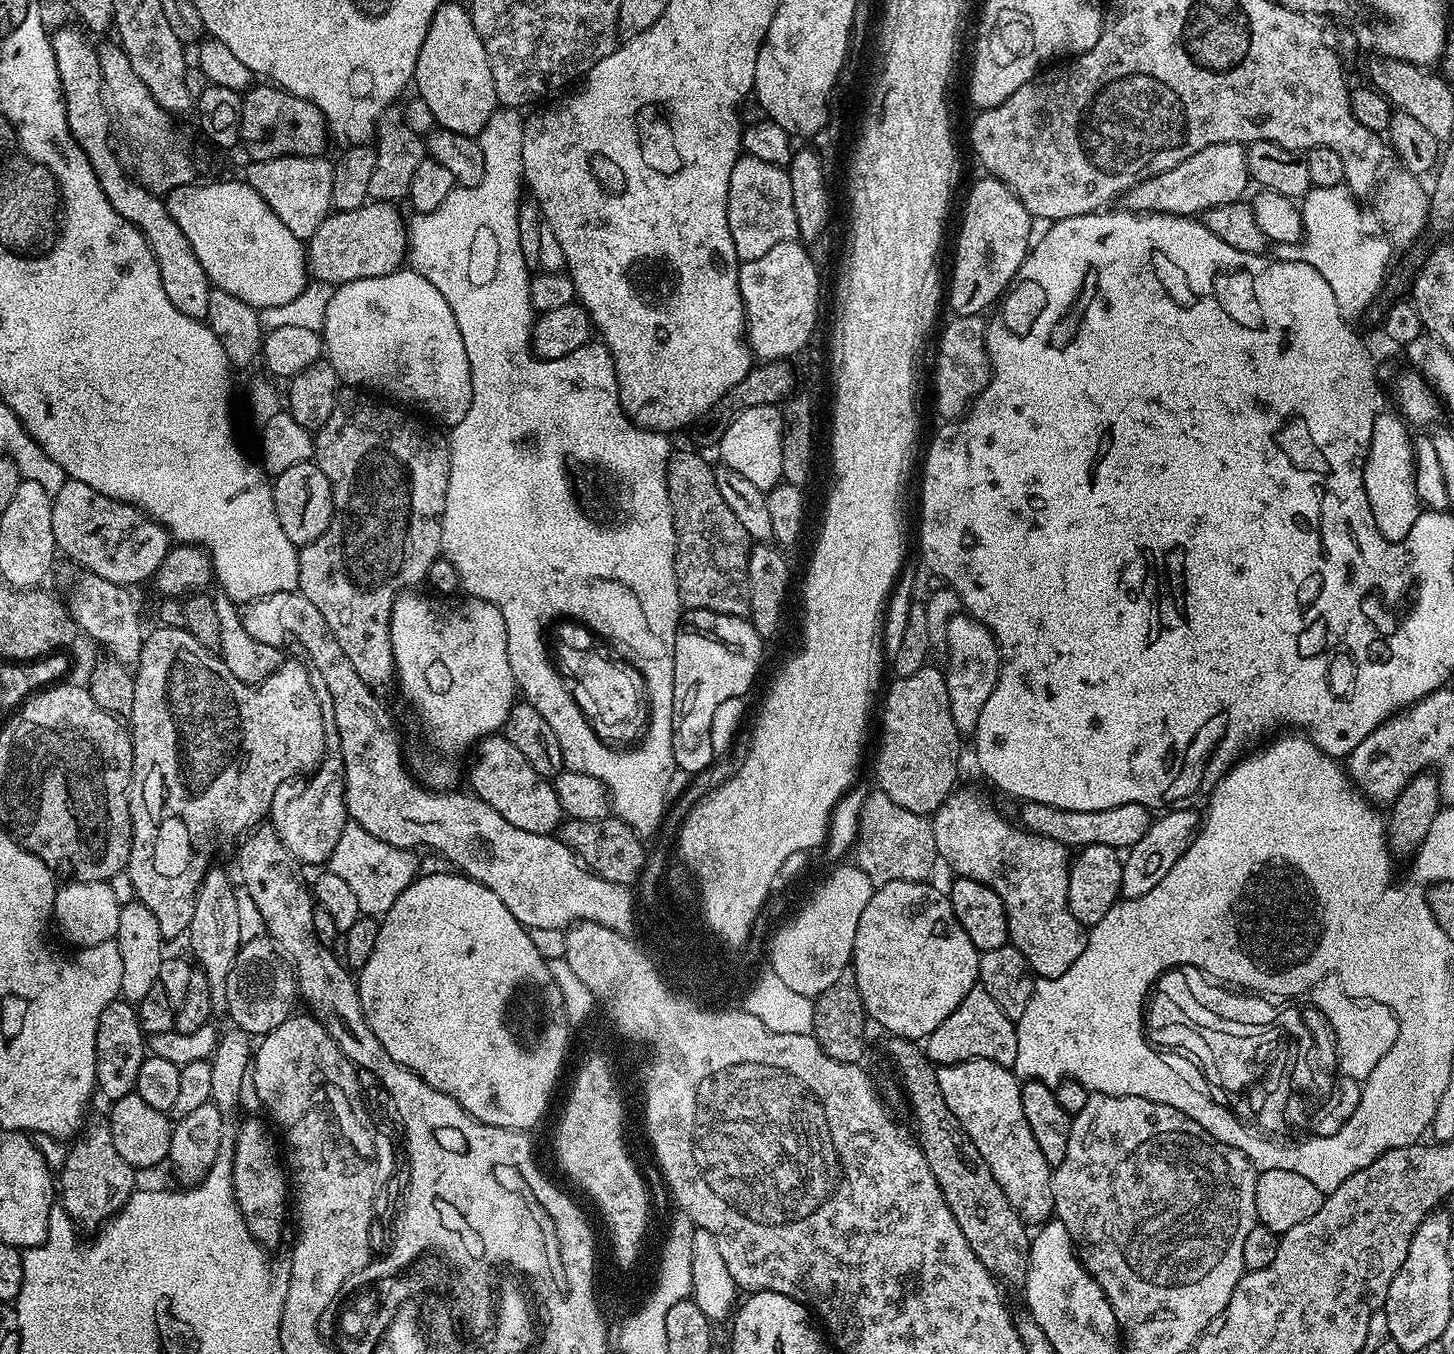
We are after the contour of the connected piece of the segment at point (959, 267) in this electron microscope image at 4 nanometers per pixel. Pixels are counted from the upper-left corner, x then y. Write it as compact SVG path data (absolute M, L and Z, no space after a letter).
M984 178L988 180L980 180L968 192L968 205L964 208L964 221L960 224L960 237L956 240L956 261L952 264L952 285L947 285L946 288L946 304L953 309L951 310L958 316L974 316L983 313L983 308L988 308L992 303L995 305L997 301L1005 295L1006 289L1016 280L1016 272L1024 264L1025 258L1030 251L1030 239L1028 235L1032 232L1032 224L1034 225L1033 217L1028 215L1028 211L1022 206L1022 202L1018 199L1011 190L1002 183L1002 181L995 178Z

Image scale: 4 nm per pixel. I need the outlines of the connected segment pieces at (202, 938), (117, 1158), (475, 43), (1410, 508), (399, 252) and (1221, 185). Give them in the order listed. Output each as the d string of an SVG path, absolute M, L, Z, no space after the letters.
M208 870L200 882L200 891L196 894L194 918L186 933L186 940L192 943L192 952L199 971L206 974L210 982L212 1006L217 1013L228 1011L228 983L230 970L234 970L234 958L238 958L241 946L239 938L238 893L232 889L228 876L224 872Z
M107 1122L85 1123L78 1138L73 1139L71 1144L72 1149L68 1152L62 1176L64 1184L62 1207L77 1225L103 1225L111 1220L123 1208L124 1203L132 1197L137 1187L137 1173L132 1165L124 1161L122 1154L118 1154L118 1150L114 1148L110 1126Z
M444 2L434 14L422 50L418 50L414 88L415 84L439 127L473 138L488 128L490 118L498 110L496 83L484 43L478 30L474 30L471 11L465 5L463 8Z
M1377 413L1371 426L1371 444L1364 464L1364 489L1375 524L1389 543L1401 541L1413 528L1420 513L1416 493L1413 445L1403 424L1394 416Z
M367 202L358 209L329 211L306 246L311 279L339 286L347 280L386 276L397 271L406 260L409 229L396 207L392 202Z
M1243 144L1206 146L1206 150L1198 150L1198 154L1186 158L1173 168L1145 179L1141 183L1145 184L1136 192L1136 200L1144 207L1141 209L1156 214L1191 217L1219 204L1235 204L1250 185L1245 151Z

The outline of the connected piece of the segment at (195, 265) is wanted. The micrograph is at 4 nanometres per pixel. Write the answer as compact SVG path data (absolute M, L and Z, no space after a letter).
M60 28L51 33L51 38L72 137L86 154L108 200L124 218L143 232L152 245L166 298L170 298L170 302L174 302L174 306L182 314L195 320L204 320L208 315L210 294L214 289L207 270L202 266L202 262L198 262L190 242L172 219L165 201L163 204L158 197L151 196L142 185L135 184L128 176L123 176L125 165L119 160L117 151L107 144L108 134L104 128L104 119L109 119L110 112L98 79L94 50L92 52L87 38L76 28Z

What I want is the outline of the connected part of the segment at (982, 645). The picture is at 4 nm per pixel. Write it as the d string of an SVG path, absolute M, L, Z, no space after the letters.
M953 615L946 624L948 630L948 668L946 679L948 693L952 699L952 713L956 729L962 734L975 733L986 698L996 689L1000 677L1000 646L992 635L991 628L985 627L971 615Z

